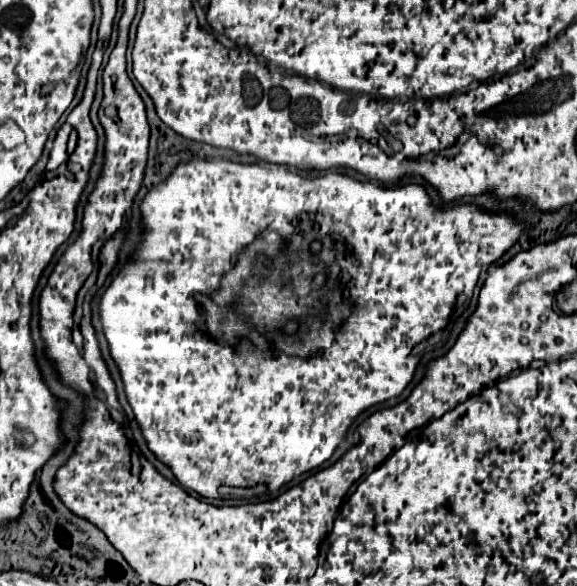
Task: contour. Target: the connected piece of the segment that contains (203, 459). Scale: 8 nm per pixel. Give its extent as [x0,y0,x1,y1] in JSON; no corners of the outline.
[99,160,523,498]

